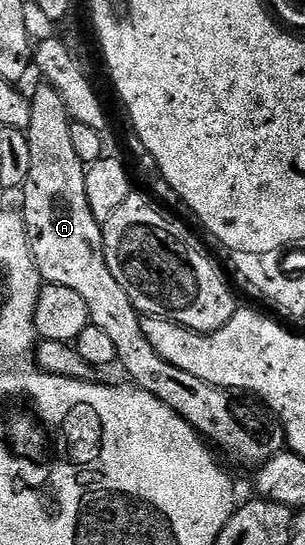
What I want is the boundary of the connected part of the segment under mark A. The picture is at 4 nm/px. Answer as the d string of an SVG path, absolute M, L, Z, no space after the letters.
M41 84L37 91L32 91L29 99L31 104L31 124L28 128L29 143L31 144L31 172L27 172L27 180L23 187L25 194L25 227L31 244L33 259L37 271L41 273L42 283L50 286L71 288L87 304L87 312L91 325L101 329L115 344L117 362L125 369L130 383L138 386L143 392L151 392L155 400L163 400L167 408L174 410L179 417L187 420L197 429L197 433L212 444L222 455L234 458L241 466L260 468L280 452L286 449L285 430L276 417L268 413L256 414L253 410L241 406L241 402L234 391L207 384L207 380L199 380L199 376L191 376L191 372L183 372L183 368L175 368L175 364L167 364L163 356L151 348L147 336L143 336L142 315L137 313L135 304L131 304L131 296L119 288L119 280L111 276L111 268L107 268L105 255L105 231L102 223L95 220L91 212L91 204L87 204L87 184L85 183L86 163L79 160L75 147L71 144L71 119L67 104L63 104L63 96L55 92L55 88L48 84Z

